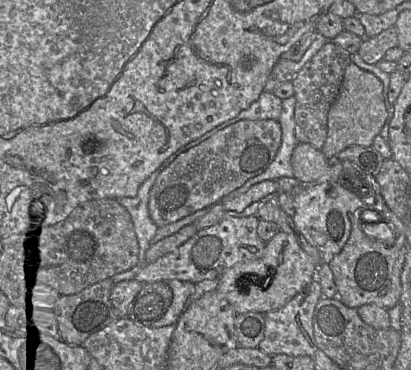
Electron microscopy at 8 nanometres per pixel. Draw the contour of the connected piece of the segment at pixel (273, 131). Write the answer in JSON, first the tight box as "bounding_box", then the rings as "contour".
{"bounding_box":[148,120,281,227],"contour":[[[240,120],[223,128],[200,144],[179,154],[162,170],[150,190],[148,209],[158,227],[218,203],[247,180],[264,172],[281,145],[278,120]]]}

